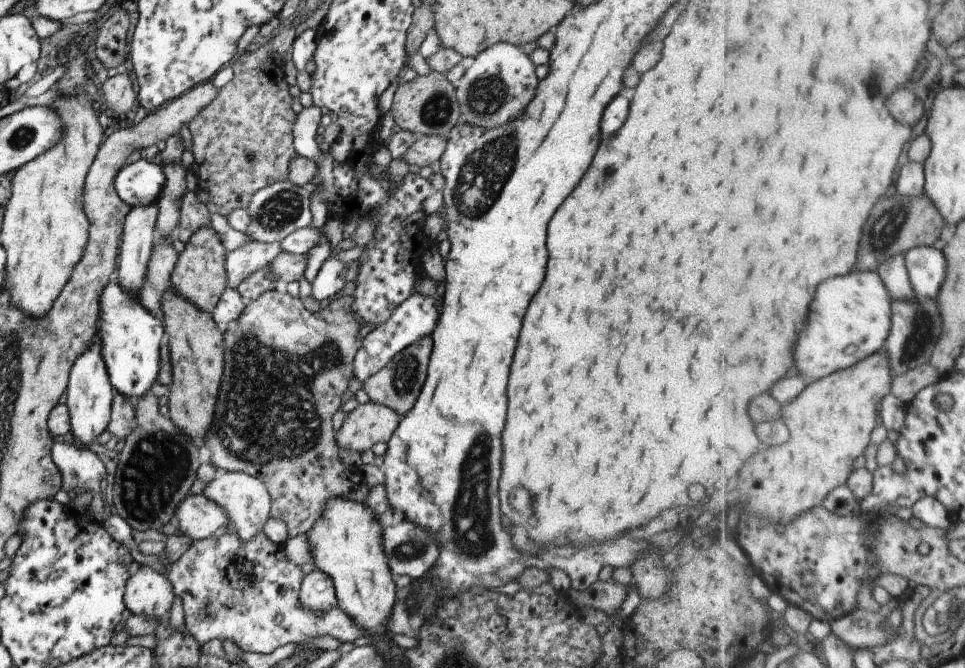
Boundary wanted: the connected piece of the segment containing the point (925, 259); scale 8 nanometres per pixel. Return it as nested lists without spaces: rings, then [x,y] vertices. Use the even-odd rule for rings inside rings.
[[[923,245],[908,250],[906,265],[917,296],[937,299],[946,281],[948,260],[943,250]]]

